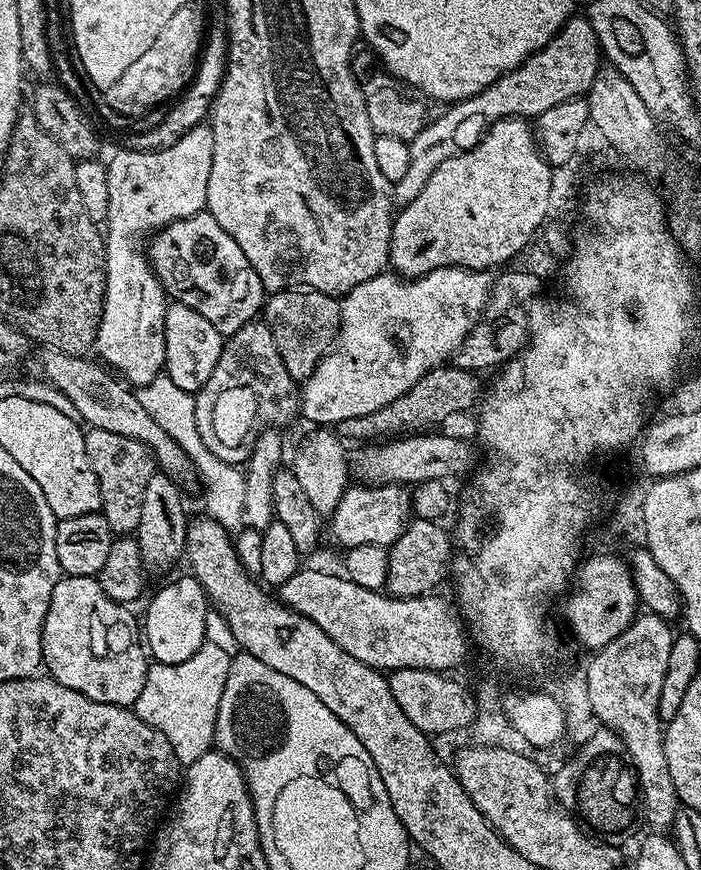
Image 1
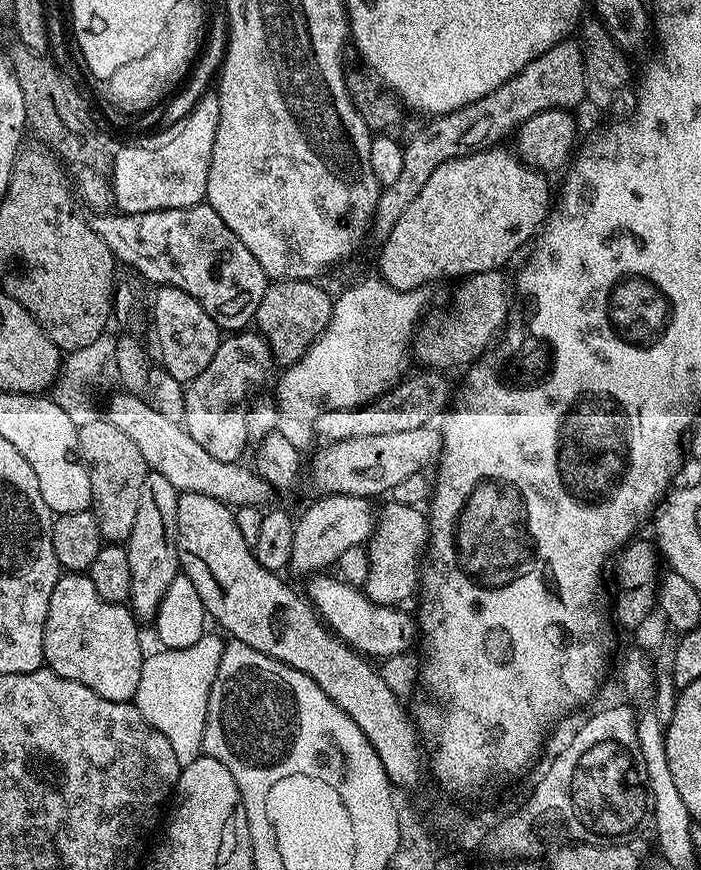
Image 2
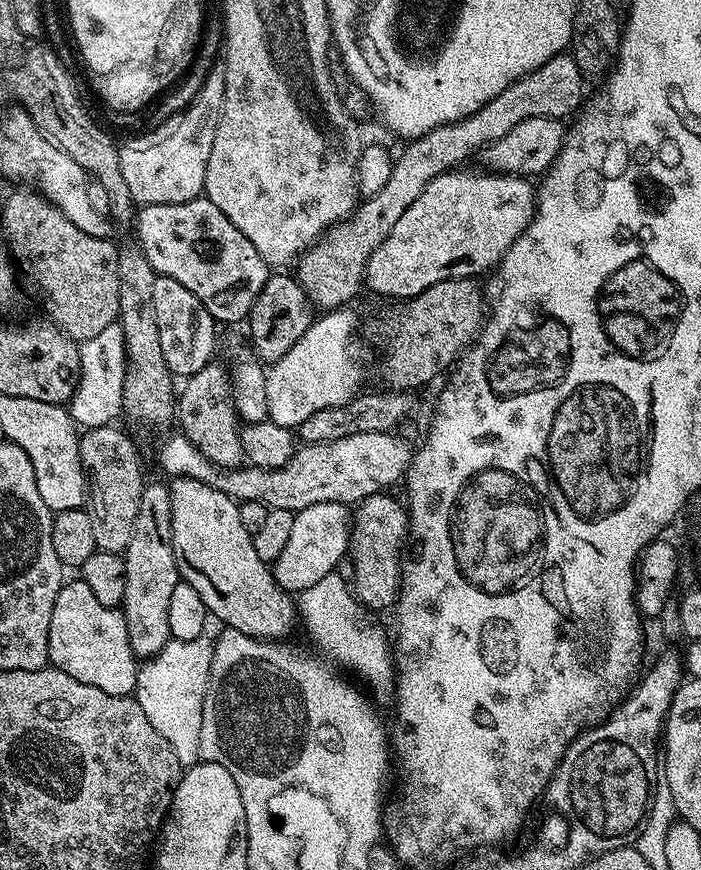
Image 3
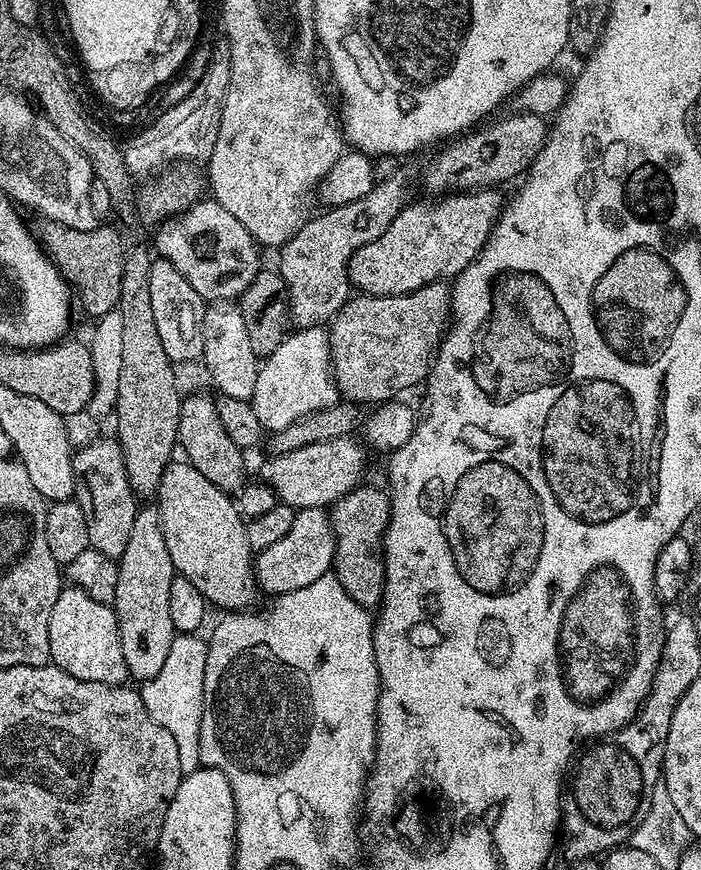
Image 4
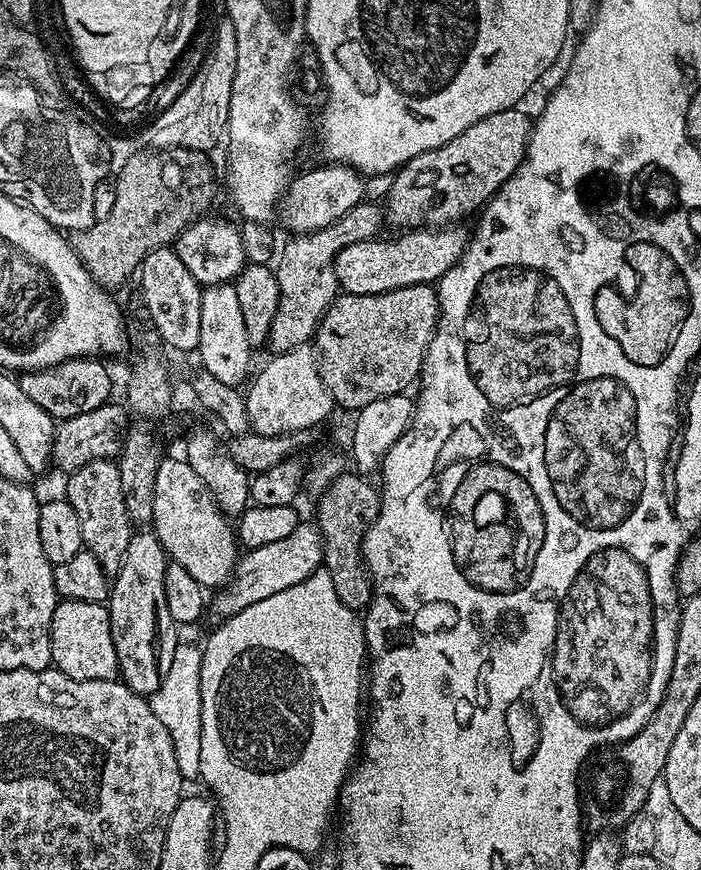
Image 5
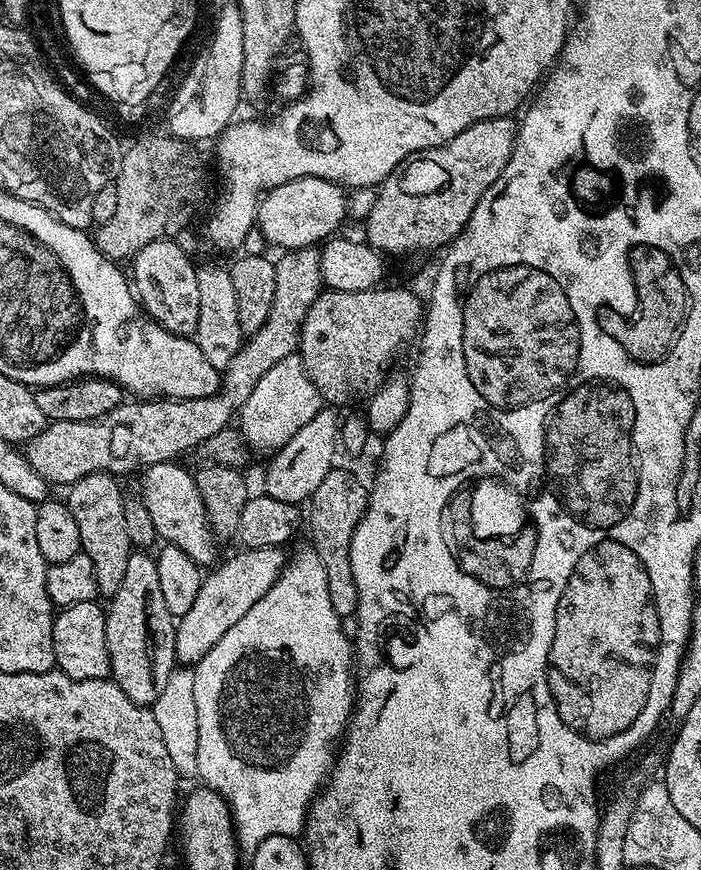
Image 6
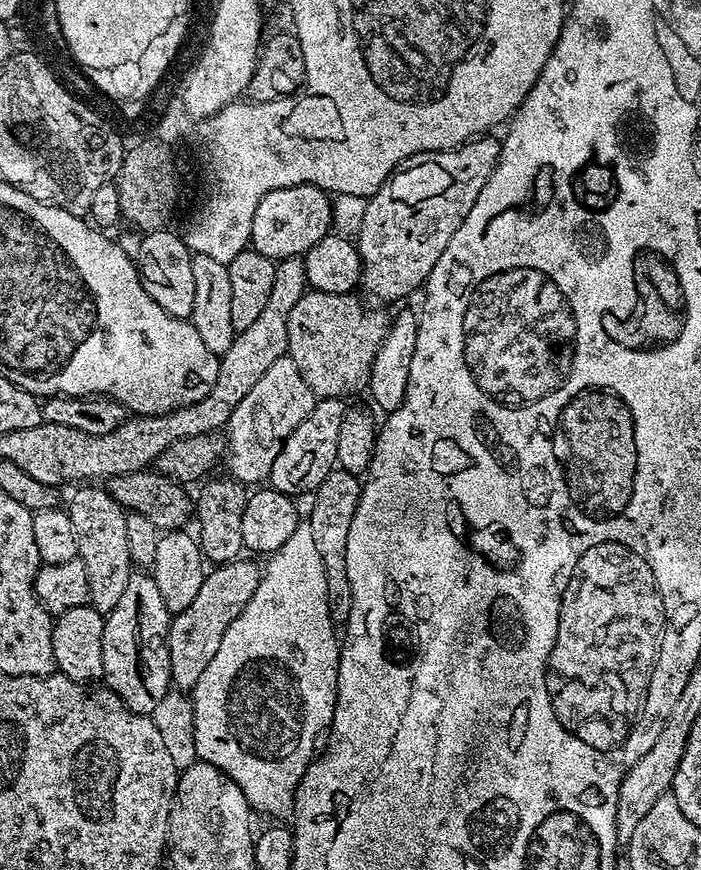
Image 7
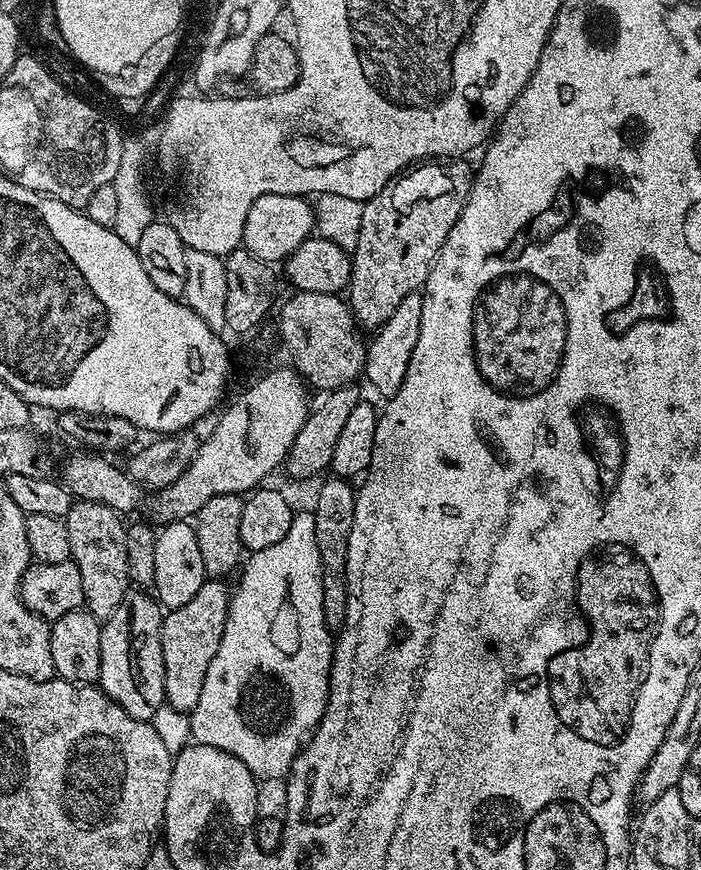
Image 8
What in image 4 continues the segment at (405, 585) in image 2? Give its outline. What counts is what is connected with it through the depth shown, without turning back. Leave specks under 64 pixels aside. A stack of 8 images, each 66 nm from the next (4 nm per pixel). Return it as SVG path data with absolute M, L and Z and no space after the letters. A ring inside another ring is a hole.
M361 486L350 490L344 497L331 505L332 529L336 538L334 574L342 582L342 590L358 602L358 606L372 610L384 598L384 532L392 517L392 502L383 487Z

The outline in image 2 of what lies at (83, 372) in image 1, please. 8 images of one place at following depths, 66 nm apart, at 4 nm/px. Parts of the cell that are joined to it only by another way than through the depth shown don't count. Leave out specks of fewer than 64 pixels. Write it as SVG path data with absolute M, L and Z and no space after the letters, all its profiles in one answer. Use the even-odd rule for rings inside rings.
M117 390L108 400L106 419L110 426L122 430L126 438L138 446L142 458L146 458L151 471L162 474L179 493L206 494L215 500L236 508L244 508L248 504L264 506L274 489L260 477L251 467L243 468L243 463L218 461L209 451L202 450L184 428L183 423L172 420L159 413L143 396L136 396L125 390Z

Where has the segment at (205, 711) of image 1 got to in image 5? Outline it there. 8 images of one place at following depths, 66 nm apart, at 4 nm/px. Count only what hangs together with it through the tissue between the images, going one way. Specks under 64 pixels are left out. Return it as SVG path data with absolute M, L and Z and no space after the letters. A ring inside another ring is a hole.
M177 643L174 650L174 662L170 662L170 671L162 678L162 686L154 690L150 703L158 722L166 726L170 742L174 742L174 759L178 761L178 770L185 781L196 780L200 774L202 762L202 690L200 689L200 671L202 670L203 651L192 644Z

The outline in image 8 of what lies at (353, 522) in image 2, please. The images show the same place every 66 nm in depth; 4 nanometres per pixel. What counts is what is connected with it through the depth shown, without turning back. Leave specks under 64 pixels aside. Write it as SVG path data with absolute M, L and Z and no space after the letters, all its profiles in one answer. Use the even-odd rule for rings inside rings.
M208 578L186 602L186 606L171 609L160 627L162 634L162 662L164 663L164 698L167 707L191 714L202 695L202 682L206 682L206 670L214 654L218 654L218 642L222 642L222 630L228 617L230 588L223 579Z

